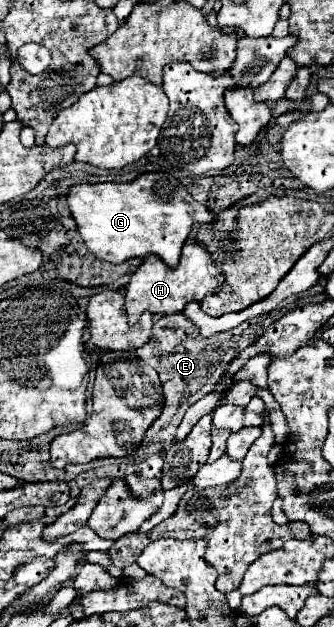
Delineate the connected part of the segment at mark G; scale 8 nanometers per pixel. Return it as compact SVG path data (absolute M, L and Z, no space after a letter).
M167 172L141 174L133 182L79 182L69 188L65 198L89 254L111 264L155 254L173 268L179 262L181 246L191 226L195 222L213 222L209 208L197 202L189 190Z

